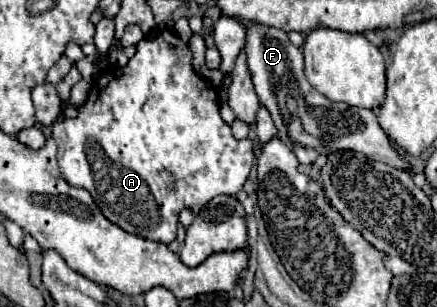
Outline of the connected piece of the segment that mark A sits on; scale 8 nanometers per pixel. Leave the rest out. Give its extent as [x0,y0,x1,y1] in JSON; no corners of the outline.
[53,30,253,244]

